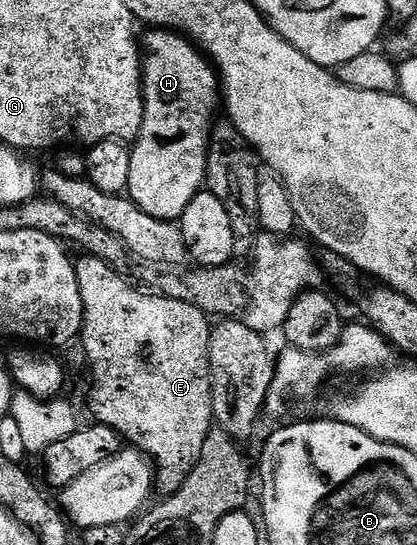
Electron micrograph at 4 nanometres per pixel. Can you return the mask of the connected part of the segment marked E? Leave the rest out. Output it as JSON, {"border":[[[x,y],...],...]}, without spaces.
{"border":[[[88,254],[82,255],[76,261],[77,281],[79,290],[83,294],[83,310],[85,311],[85,325],[81,328],[79,344],[85,347],[89,355],[89,364],[93,367],[93,389],[89,392],[89,408],[93,411],[92,419],[98,424],[111,426],[121,435],[122,441],[128,442],[132,447],[142,451],[151,458],[155,469],[155,488],[161,494],[172,494],[181,489],[181,483],[191,474],[191,470],[199,462],[199,454],[203,450],[203,442],[207,442],[207,434],[214,431],[215,421],[213,419],[213,379],[211,378],[211,366],[209,365],[209,334],[211,331],[210,317],[205,315],[193,304],[182,300],[172,300],[170,296],[156,294],[148,296],[137,288],[132,288],[120,275],[118,269],[112,268],[110,264],[104,264]]]}

